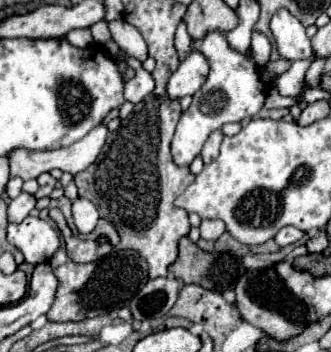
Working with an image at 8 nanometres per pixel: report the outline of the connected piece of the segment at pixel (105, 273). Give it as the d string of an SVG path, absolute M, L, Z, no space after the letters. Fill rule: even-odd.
M58 247L58 251L50 259L50 265L58 279L56 299L48 311L50 321L82 321L88 317L98 317L98 315L110 313L116 307L124 307L140 291L140 287L148 281L148 265L136 251L124 251L122 257L104 257L96 263L74 263L68 259L64 247Z

